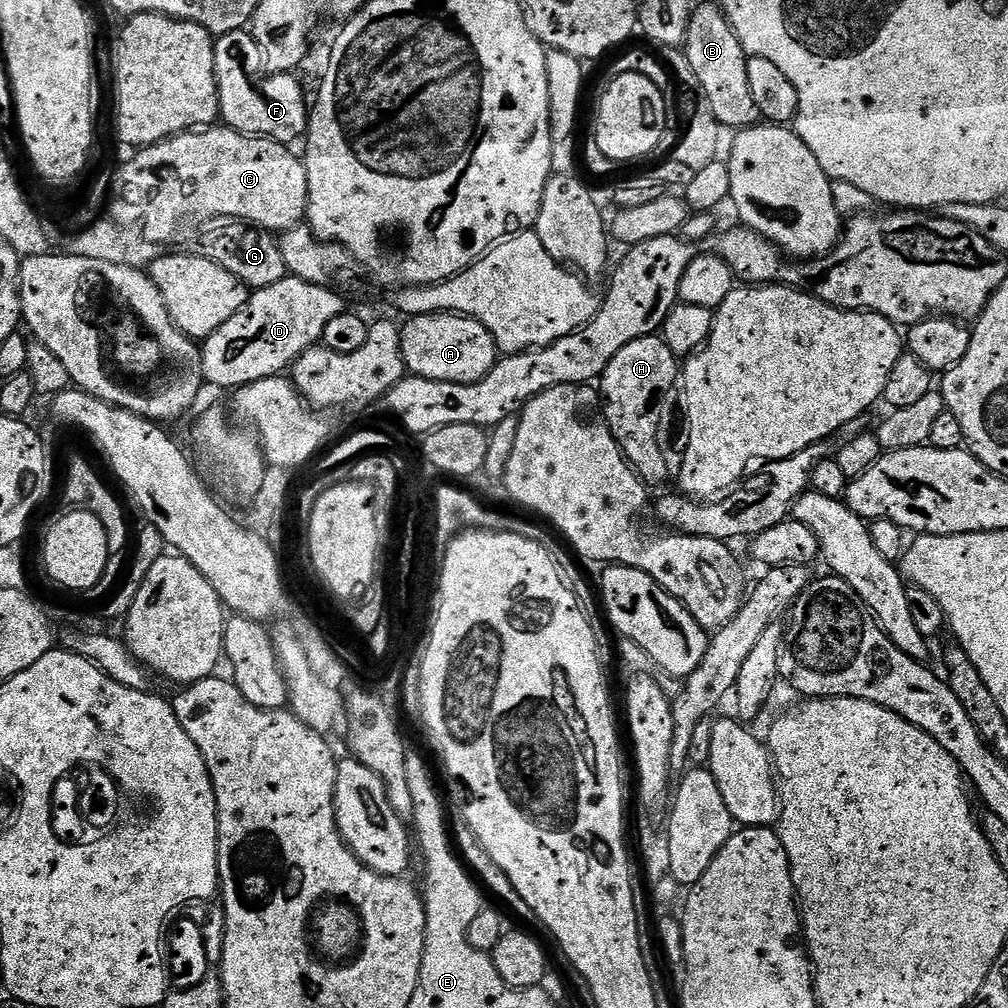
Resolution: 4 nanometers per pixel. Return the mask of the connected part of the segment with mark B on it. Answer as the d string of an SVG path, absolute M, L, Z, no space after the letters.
M697 3L691 9L682 51L688 59L689 70L696 75L696 80L704 91L703 99L710 110L714 110L714 118L718 118L721 129L739 130L761 123L762 117L758 106L754 106L754 97L750 95L750 81L746 75L749 55L742 42L738 42L738 34L734 34L734 30L728 25L728 19L724 17L719 3Z

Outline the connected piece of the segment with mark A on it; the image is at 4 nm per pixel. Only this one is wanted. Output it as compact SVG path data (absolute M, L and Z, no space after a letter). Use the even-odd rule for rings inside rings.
M446 312L411 317L400 329L400 345L405 369L411 375L438 382L473 384L486 378L498 359L494 338L482 322Z

